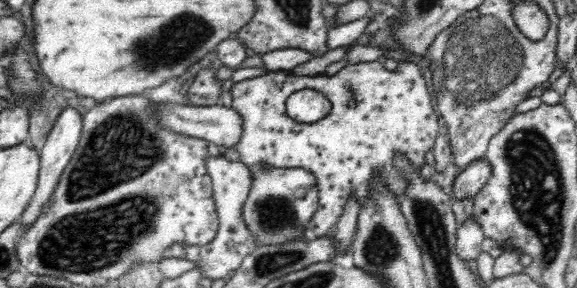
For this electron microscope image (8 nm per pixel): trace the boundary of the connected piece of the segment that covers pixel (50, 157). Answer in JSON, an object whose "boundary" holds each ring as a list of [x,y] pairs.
{"boundary":[[[67,106],[66,109],[60,113],[60,117],[56,119],[56,124],[50,135],[48,135],[46,145],[44,145],[40,152],[37,179],[38,187],[36,187],[36,191],[32,194],[31,200],[26,204],[24,211],[21,213],[18,221],[16,221],[16,224],[20,227],[21,233],[28,231],[28,229],[38,221],[38,217],[40,217],[44,205],[46,205],[46,203],[50,201],[50,197],[53,196],[52,194],[54,194],[54,191],[58,186],[58,181],[60,181],[60,177],[62,177],[65,167],[74,156],[82,133],[82,114],[83,112],[80,108]]]}

